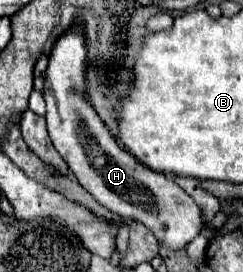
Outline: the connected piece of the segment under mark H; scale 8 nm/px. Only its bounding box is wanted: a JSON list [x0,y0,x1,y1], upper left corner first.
[44,17,206,251]

